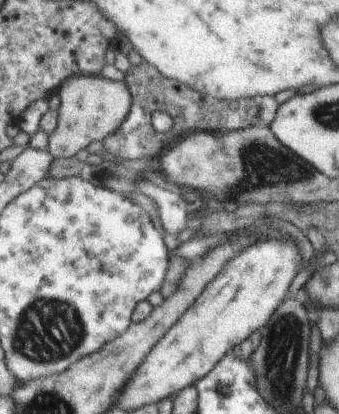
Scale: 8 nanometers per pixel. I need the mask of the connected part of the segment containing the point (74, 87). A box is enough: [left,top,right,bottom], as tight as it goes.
[46,75,132,157]

